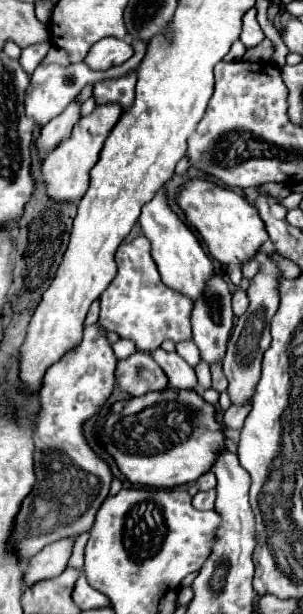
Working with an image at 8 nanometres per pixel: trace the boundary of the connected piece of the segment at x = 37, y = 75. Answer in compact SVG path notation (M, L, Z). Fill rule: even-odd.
M133 39L131 45L133 45L133 49L135 49L135 55L133 55L129 61L125 61L123 65L111 67L111 69L107 69L107 71L93 71L93 69L89 69L85 63L75 63L75 65L69 65L69 67L43 65L43 63L41 63L41 65L33 71L33 79L31 79L31 85L29 85L29 89L27 89L27 107L25 107L27 117L31 117L31 119L33 119L35 123L39 123L39 125L45 125L47 121L51 121L51 117L59 115L59 113L69 105L69 101L77 97L77 93L79 93L85 85L95 83L95 81L103 81L103 79L115 79L115 77L119 77L119 75L129 73L129 69L133 71L133 69L139 65L139 61L143 59L145 49L147 49L147 43L145 43L143 39Z

